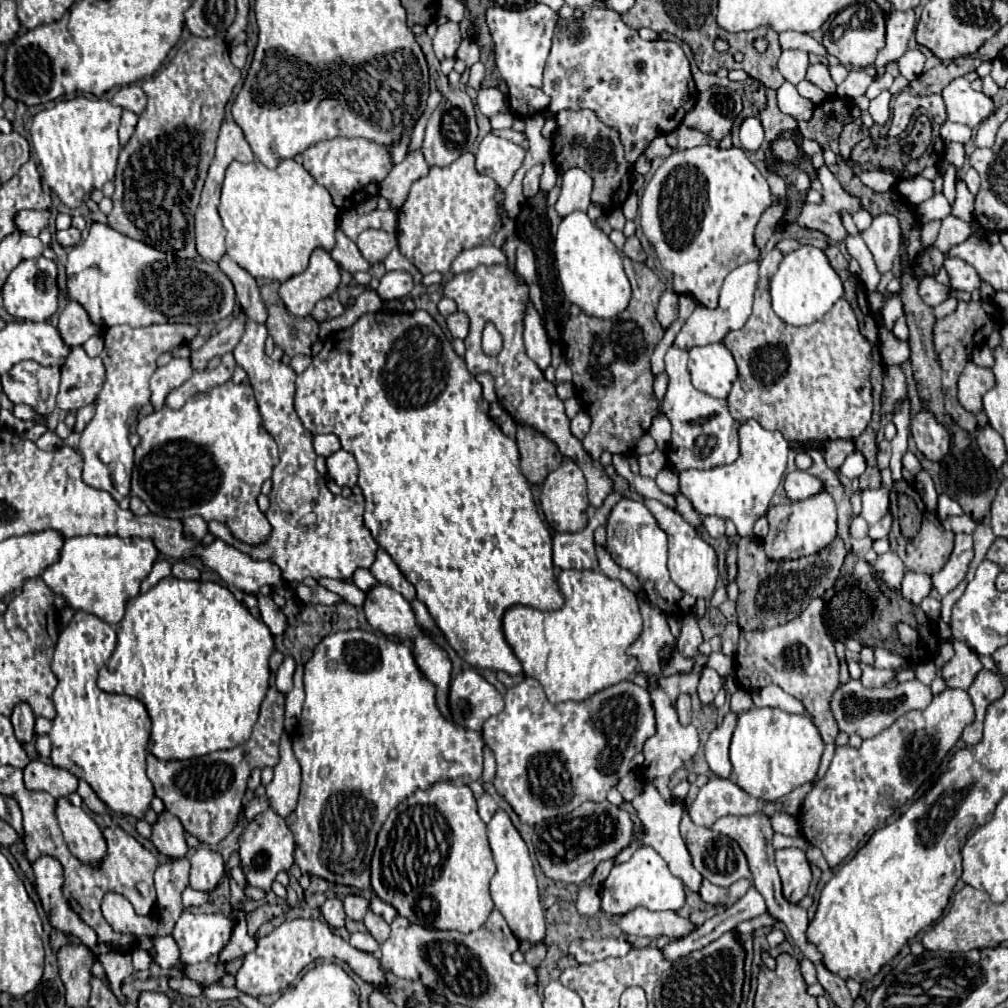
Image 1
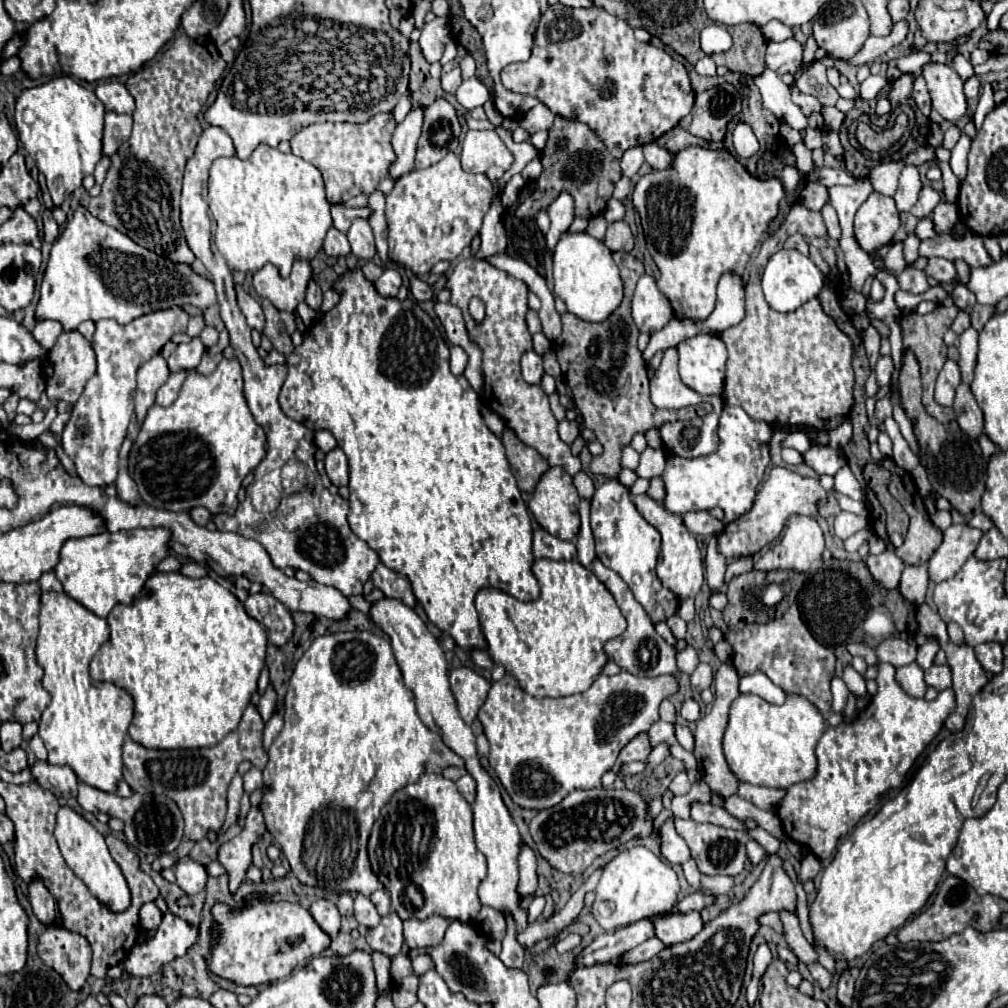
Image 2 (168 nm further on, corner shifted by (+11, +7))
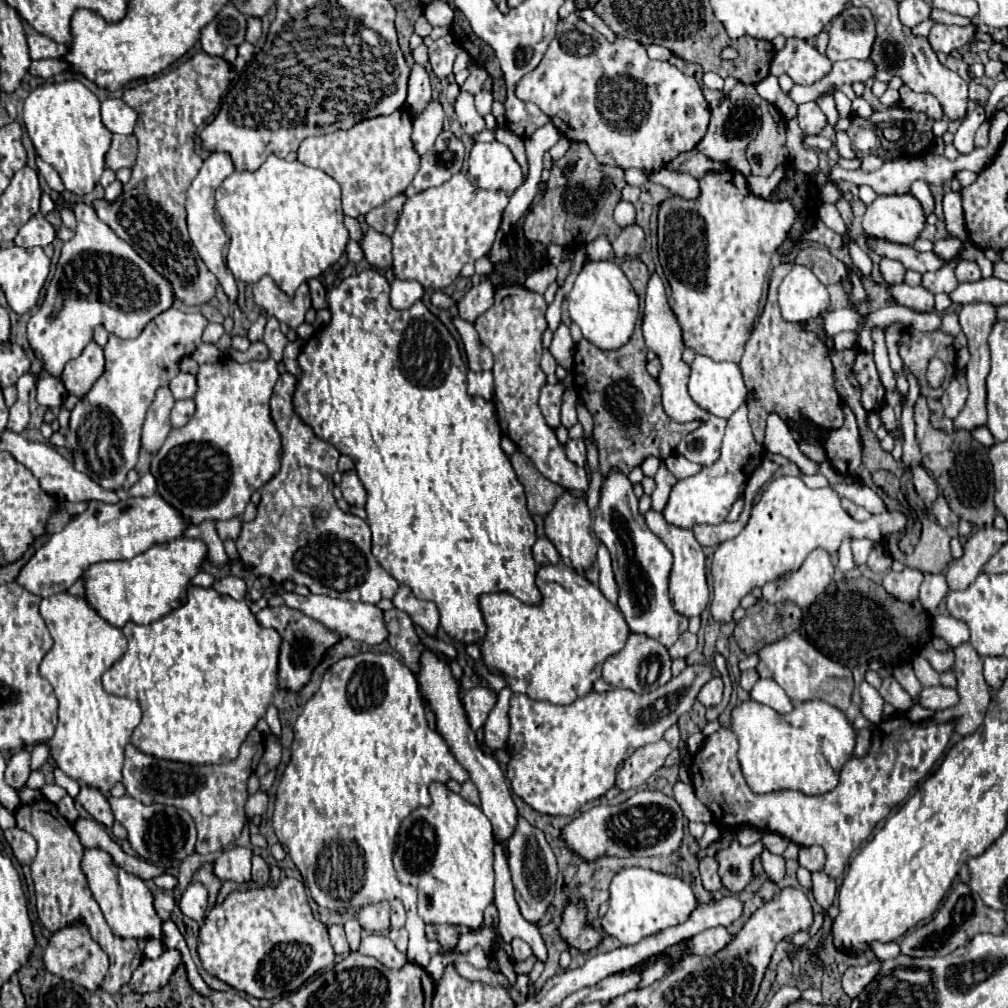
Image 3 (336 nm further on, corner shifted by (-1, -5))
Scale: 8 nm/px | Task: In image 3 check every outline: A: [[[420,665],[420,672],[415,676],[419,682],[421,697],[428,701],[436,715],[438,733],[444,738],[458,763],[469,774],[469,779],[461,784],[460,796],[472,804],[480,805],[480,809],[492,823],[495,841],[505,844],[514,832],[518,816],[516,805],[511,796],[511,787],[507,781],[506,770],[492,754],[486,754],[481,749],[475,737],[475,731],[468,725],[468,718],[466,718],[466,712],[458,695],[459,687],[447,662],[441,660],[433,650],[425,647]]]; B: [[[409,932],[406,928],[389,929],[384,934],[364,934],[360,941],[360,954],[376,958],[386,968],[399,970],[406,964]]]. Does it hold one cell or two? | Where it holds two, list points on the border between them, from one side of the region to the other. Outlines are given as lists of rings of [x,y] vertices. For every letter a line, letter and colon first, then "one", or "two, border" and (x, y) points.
A: two, border (469, 778), (477, 790), (480, 805)
B: two, border (387, 933), (393, 944), (405, 953)

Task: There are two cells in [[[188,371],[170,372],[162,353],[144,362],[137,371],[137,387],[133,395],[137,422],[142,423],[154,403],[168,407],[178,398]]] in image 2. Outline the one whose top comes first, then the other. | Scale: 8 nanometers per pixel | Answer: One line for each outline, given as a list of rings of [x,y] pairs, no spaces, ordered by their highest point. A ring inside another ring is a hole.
[[[162,353],[156,354],[148,362],[144,362],[137,371],[137,387],[133,395],[137,422],[142,423],[146,413],[155,403],[157,390],[170,377],[167,360]]]
[[[181,369],[179,372],[170,373],[170,377],[165,384],[157,390],[155,403],[158,406],[168,407],[178,398],[178,393],[182,389],[184,381],[188,376],[188,371]]]

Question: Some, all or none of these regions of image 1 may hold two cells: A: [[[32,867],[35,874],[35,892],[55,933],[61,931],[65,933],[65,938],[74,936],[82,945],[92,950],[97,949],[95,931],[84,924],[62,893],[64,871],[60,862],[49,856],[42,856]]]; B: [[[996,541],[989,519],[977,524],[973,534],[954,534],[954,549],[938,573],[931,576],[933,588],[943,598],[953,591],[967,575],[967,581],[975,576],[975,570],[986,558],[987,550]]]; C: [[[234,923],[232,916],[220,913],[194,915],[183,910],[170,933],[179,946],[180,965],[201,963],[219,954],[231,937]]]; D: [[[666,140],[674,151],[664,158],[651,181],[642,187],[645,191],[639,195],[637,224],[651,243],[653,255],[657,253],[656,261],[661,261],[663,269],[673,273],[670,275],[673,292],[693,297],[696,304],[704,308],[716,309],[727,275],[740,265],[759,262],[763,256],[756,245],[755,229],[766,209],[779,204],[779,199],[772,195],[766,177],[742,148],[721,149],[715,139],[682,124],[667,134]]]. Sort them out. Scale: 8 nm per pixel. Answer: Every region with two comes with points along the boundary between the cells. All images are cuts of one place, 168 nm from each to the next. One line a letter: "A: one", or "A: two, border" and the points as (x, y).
A: one
B: two, border (972, 534), (973, 557), (968, 565), (967, 574)
C: one
D: two, border (717, 146), (702, 144), (691, 148), (674, 150)

